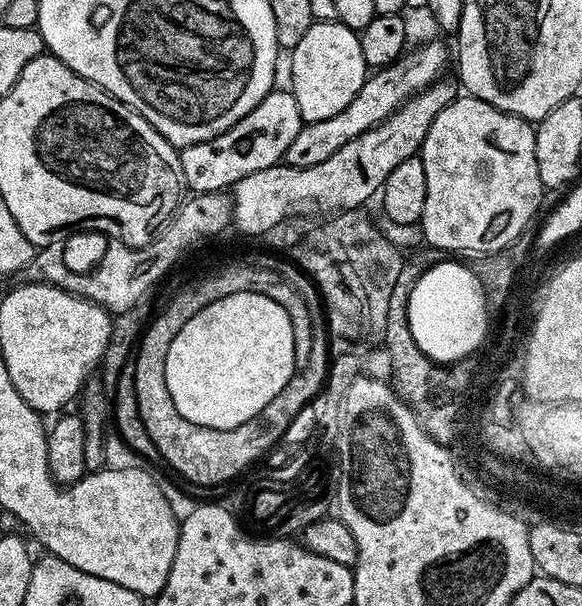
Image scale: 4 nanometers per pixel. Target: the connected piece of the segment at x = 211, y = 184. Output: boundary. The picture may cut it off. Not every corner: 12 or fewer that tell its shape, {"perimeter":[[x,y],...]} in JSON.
{"perimeter":[[272,89],[225,133],[179,151],[188,192],[280,166],[304,122]]}

